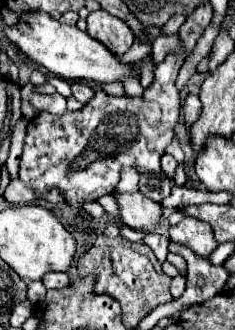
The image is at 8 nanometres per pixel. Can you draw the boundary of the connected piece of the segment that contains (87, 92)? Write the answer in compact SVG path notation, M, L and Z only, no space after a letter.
M71 82L71 92L83 104L87 104L93 98L93 94L95 94L95 90L89 84L85 84L85 82Z

